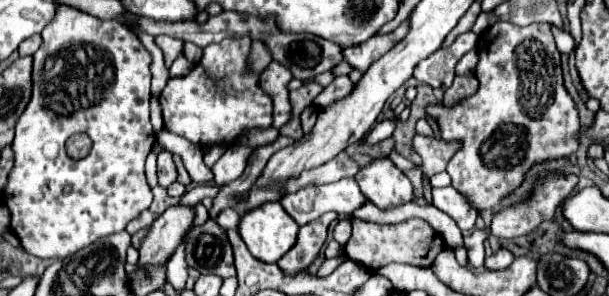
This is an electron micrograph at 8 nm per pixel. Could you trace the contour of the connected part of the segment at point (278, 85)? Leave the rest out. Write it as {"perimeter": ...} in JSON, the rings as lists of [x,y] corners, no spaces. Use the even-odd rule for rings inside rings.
{"perimeter":[[[272,61],[272,63],[264,69],[264,73],[262,73],[262,77],[260,77],[260,83],[262,83],[262,87],[264,87],[264,89],[272,95],[272,99],[274,99],[276,91],[280,91],[280,89],[288,91],[288,83],[290,83],[292,79],[294,79],[294,77],[292,77],[292,71],[290,71],[288,67],[280,65],[278,61]]]}

